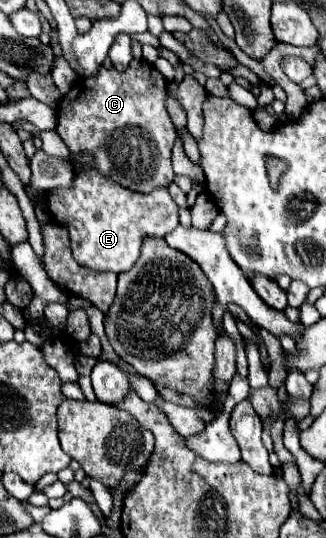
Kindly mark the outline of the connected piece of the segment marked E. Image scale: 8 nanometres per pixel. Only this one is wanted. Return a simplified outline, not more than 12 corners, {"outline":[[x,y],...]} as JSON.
{"outline":[[94,167],[46,193],[92,271],[130,271],[178,225],[166,187],[130,191]]}

